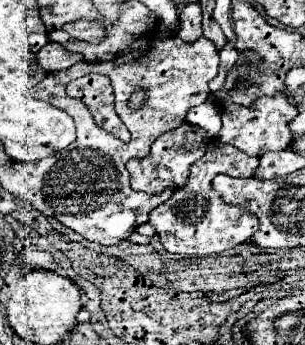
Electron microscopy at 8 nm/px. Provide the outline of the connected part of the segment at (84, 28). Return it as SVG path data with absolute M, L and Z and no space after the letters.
M78 20L68 24L69 26L65 26L65 30L71 32L71 36L77 40L99 42L105 36L105 28L97 26L95 22L89 22L89 20Z

